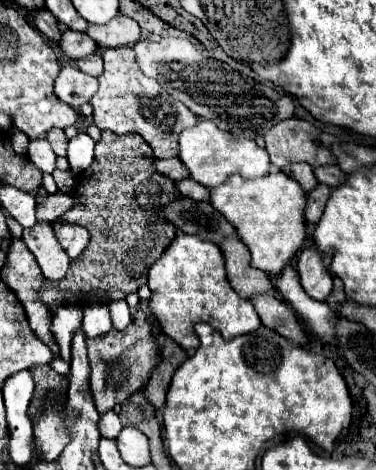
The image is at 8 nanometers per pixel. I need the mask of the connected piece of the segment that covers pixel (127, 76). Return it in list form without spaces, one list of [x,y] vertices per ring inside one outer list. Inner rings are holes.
[[[118,47],[118,49],[104,49],[104,73],[98,77],[100,89],[92,97],[94,107],[94,123],[100,131],[108,129],[116,135],[138,133],[144,141],[154,149],[156,159],[170,159],[178,157],[178,135],[186,127],[194,127],[198,117],[188,111],[180,101],[172,101],[164,89],[154,81],[148,79],[134,59],[132,47]]]

